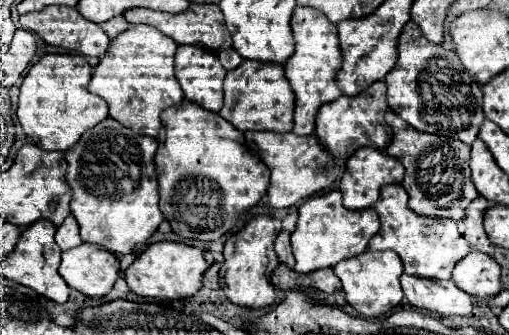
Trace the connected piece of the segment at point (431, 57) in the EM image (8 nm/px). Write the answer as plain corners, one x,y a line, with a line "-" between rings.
409,21
399,35
397,67
385,77
387,103
403,121
423,133
433,133
463,143
473,143
483,123
483,93
475,79
463,69
455,51
429,43
415,21

